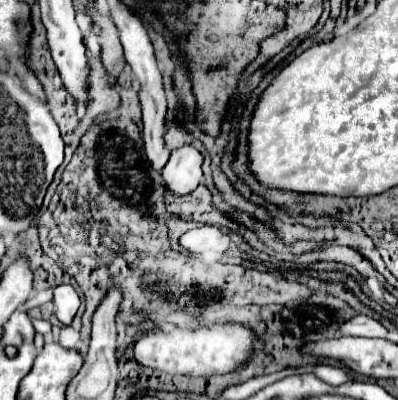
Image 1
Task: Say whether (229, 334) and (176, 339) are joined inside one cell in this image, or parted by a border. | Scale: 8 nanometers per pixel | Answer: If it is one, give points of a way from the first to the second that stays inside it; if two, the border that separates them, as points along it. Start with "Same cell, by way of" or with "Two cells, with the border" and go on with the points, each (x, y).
Same cell, by way of (202, 339)

